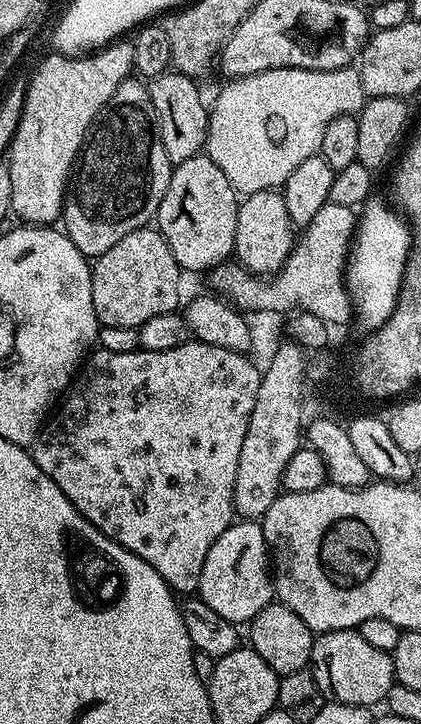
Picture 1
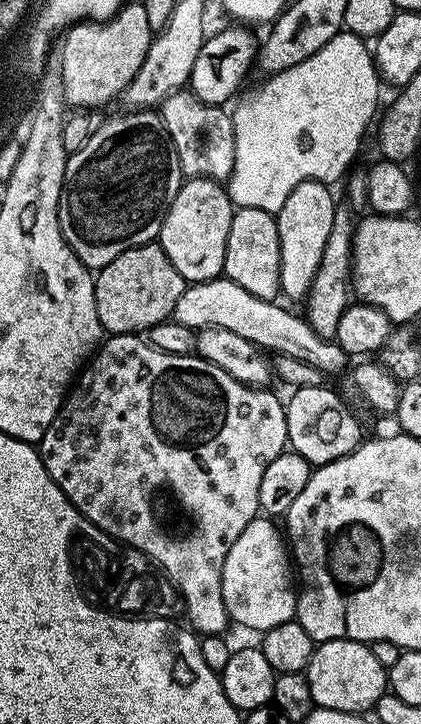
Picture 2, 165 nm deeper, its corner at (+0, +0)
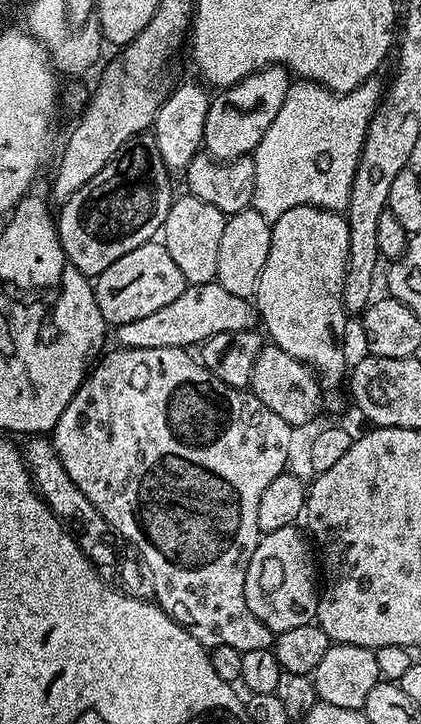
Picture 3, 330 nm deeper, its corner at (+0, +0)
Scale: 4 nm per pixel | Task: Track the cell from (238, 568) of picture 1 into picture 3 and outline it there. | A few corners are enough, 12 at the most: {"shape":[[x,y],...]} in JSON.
{"shape":[[293,526],[263,533],[246,606],[273,633],[316,619],[318,560]]}

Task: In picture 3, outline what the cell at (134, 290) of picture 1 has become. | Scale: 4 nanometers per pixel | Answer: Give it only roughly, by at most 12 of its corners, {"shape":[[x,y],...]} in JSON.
{"shape":[[164,243],[95,277],[105,325],[170,306],[186,281]]}

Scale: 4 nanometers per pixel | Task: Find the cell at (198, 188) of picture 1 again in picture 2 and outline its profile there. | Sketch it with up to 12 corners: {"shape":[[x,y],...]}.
{"shape":[[218,180],[181,183],[158,243],[188,284],[223,273],[233,211]]}

